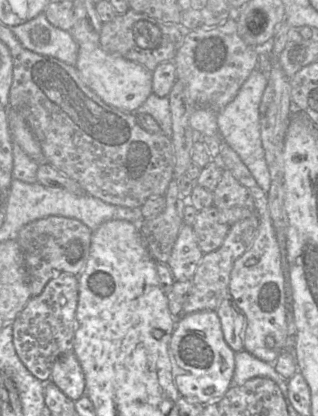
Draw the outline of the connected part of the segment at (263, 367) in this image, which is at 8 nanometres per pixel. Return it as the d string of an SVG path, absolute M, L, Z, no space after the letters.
M245 349L235 352L235 369L231 386L239 386L255 377L266 377L273 380L280 388L285 400L288 398L288 380L275 369L274 364L265 362L253 356Z

